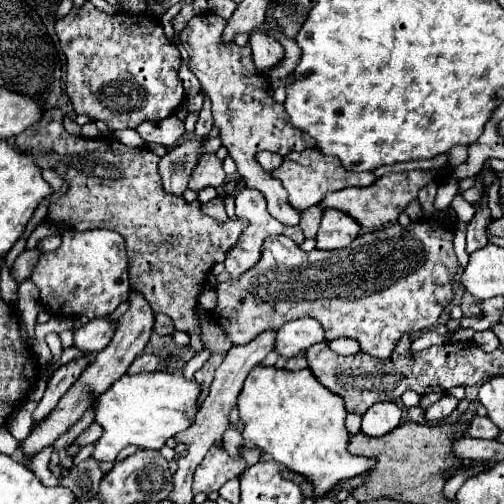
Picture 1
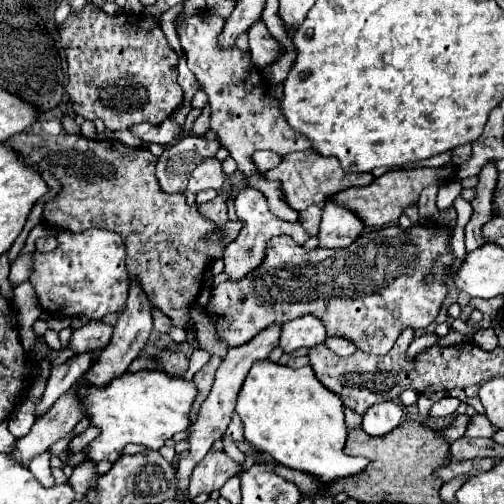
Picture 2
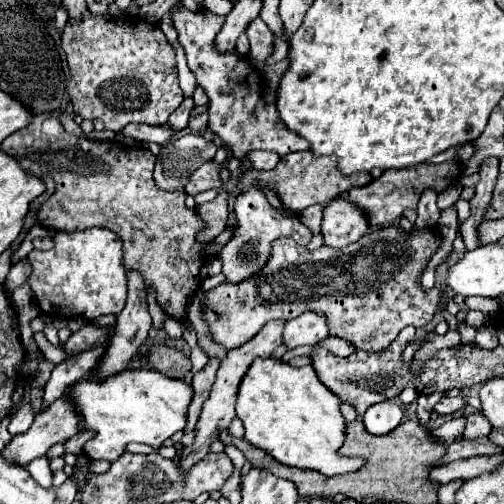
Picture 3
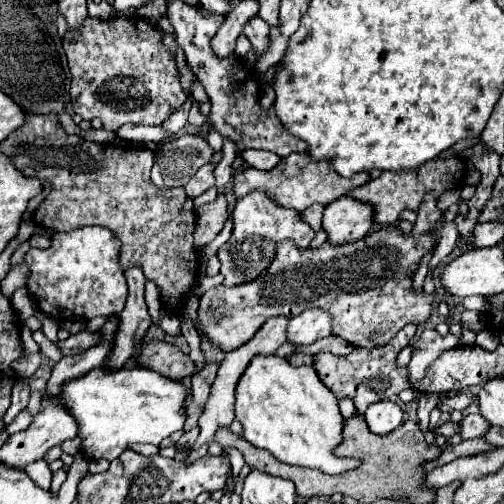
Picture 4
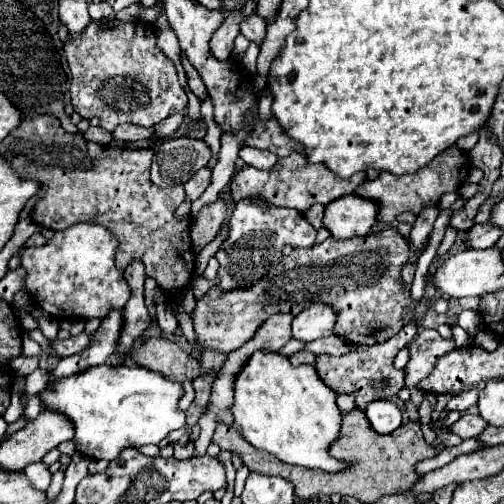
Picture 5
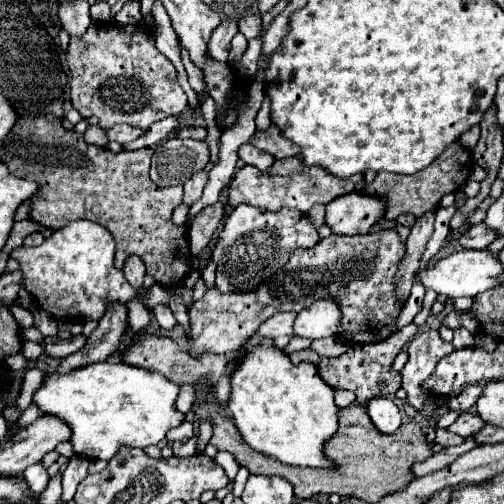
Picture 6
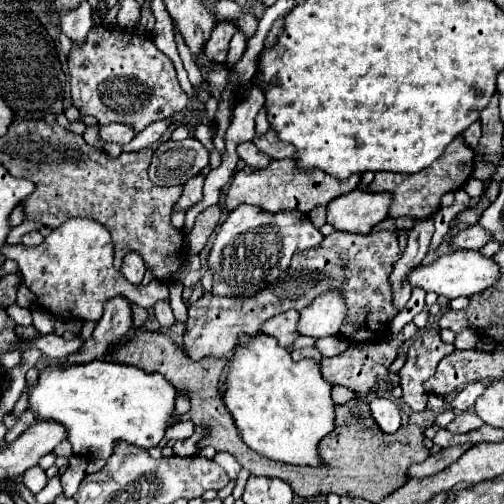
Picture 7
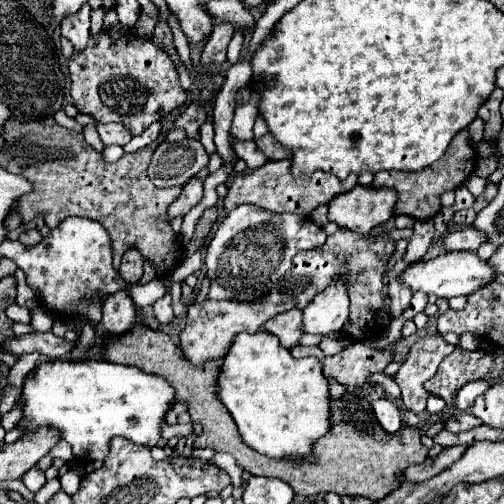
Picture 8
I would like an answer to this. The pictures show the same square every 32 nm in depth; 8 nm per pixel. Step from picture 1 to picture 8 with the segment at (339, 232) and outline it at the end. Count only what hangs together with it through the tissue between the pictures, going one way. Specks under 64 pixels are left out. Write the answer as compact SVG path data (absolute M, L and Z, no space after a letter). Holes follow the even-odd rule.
M358 184L346 194L332 198L328 204L328 220L358 234L370 234L372 228L396 216L392 212L392 204L396 204L396 192L392 192L392 188Z

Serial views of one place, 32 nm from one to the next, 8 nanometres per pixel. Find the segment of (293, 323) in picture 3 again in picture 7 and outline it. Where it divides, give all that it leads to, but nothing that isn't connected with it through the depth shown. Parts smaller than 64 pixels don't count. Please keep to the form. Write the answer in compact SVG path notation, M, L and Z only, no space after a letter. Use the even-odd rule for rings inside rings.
M334 288L332 292L316 296L316 300L300 312L298 332L316 338L334 336L340 332L344 316L346 316L344 294L340 292L340 288Z

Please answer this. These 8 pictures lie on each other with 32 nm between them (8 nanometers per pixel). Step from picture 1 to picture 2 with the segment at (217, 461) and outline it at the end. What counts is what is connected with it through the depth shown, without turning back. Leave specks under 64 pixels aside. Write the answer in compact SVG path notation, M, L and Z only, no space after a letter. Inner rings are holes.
M208 452L204 460L192 470L188 498L194 500L198 494L210 494L214 490L220 490L224 482L240 470L242 468L232 458L228 458L226 452Z

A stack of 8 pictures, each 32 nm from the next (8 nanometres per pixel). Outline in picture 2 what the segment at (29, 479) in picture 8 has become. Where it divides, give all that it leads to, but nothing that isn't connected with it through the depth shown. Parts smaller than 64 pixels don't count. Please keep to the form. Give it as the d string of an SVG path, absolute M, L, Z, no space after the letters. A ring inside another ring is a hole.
M44 452L44 454L40 454L40 456L36 456L30 464L28 464L28 470L34 474L34 478L40 482L40 484L44 484L44 486L52 486L54 484L54 476L52 476L52 472L50 472L50 462L51 454L48 452Z

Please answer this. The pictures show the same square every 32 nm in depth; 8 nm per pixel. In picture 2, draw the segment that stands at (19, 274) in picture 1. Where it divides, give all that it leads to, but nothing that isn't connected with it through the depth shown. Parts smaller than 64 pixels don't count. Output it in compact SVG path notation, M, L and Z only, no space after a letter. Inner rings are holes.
M26 254L26 256L18 256L14 262L12 262L12 268L10 268L10 284L12 286L18 286L22 282L26 282L32 274L32 256Z

